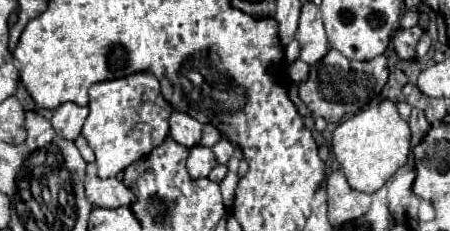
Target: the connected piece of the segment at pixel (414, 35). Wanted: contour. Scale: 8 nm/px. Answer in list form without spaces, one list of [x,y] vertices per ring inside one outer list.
[[[411,27],[411,29],[401,29],[393,37],[393,47],[401,59],[413,59],[415,57],[415,45],[421,39],[423,29]]]

